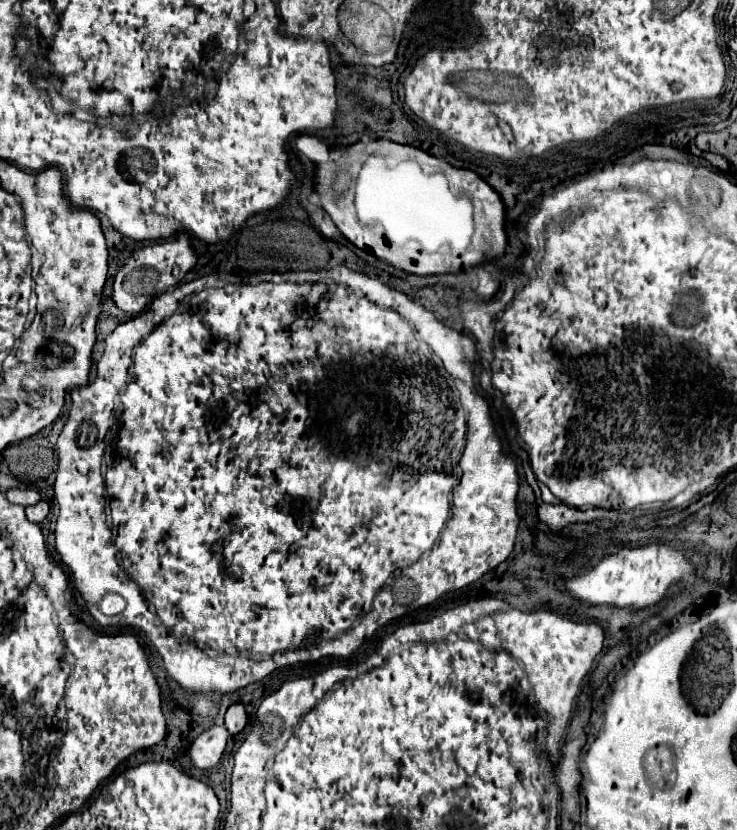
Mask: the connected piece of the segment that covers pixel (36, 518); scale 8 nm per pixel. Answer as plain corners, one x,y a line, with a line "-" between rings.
38,501
36,505
30,505
30,507
26,509
26,517
28,517
32,523
42,523
42,521
46,519
48,511
50,511
50,505
48,505
46,501

